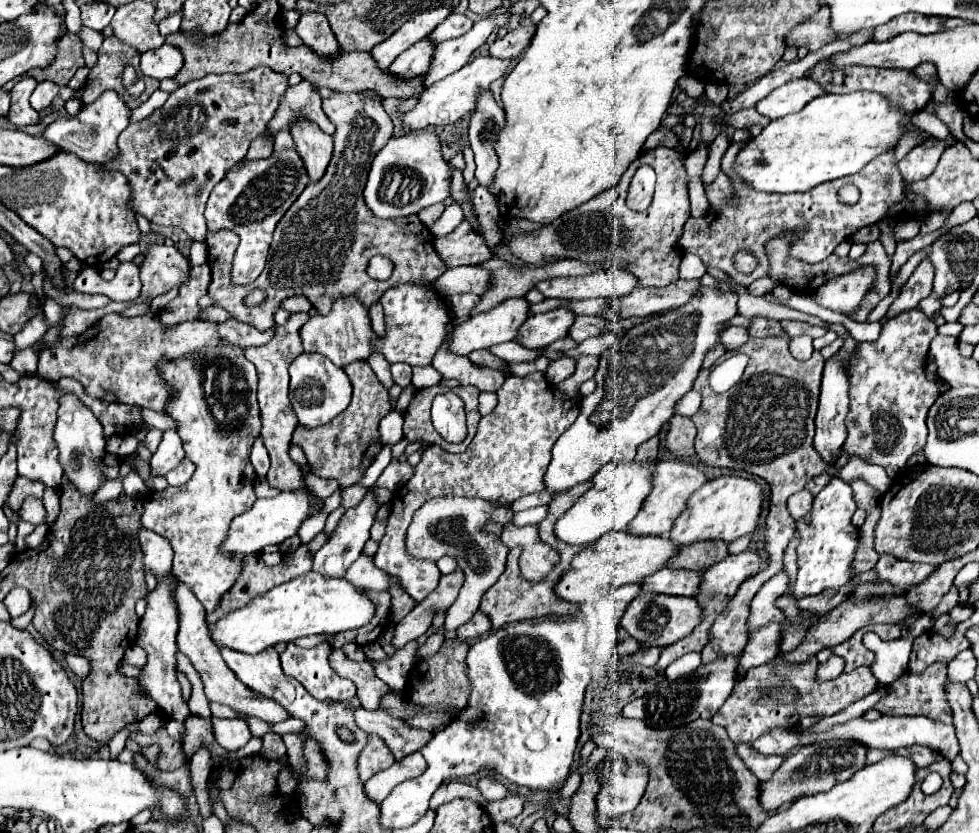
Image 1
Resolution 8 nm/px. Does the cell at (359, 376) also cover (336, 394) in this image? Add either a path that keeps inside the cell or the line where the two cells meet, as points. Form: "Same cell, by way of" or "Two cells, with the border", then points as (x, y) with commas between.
Two cells, with the border (299, 425), (304, 425), (308, 428), (323, 426), (331, 422), (336, 416), (339, 416), (348, 407), (353, 390), (349, 376), (343, 371), (343, 368)

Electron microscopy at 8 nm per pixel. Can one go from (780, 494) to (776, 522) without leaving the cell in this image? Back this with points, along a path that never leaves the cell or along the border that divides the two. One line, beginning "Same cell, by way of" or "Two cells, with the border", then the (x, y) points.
Same cell, by way of (777, 510)

